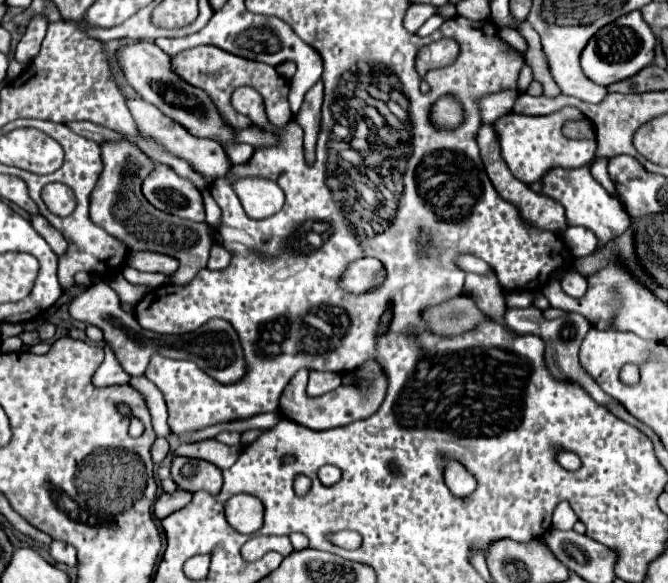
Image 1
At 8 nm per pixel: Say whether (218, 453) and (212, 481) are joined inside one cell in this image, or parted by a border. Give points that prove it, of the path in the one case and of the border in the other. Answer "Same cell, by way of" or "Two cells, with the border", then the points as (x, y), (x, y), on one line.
Two cells, with the border (173, 454), (187, 456), (190, 458), (199, 458), (203, 461), (211, 462), (212, 464), (218, 466), (220, 470), (223, 471)

